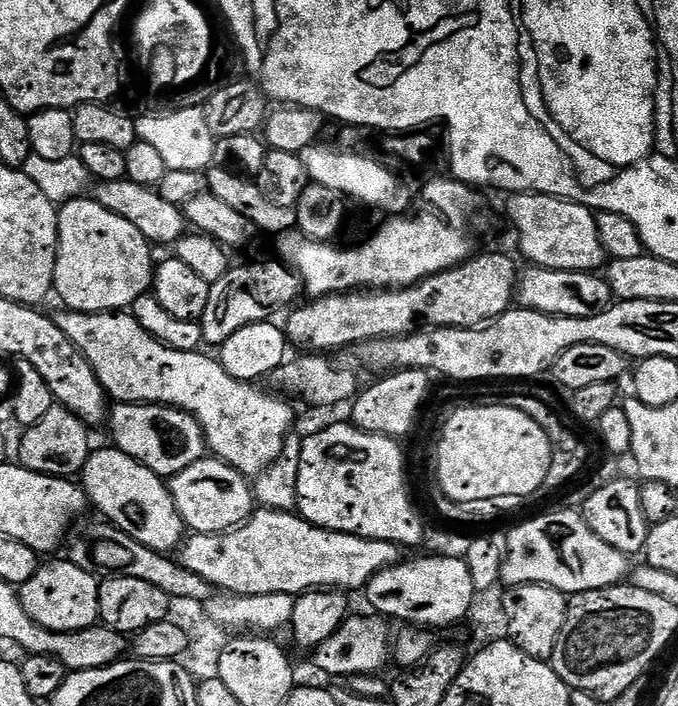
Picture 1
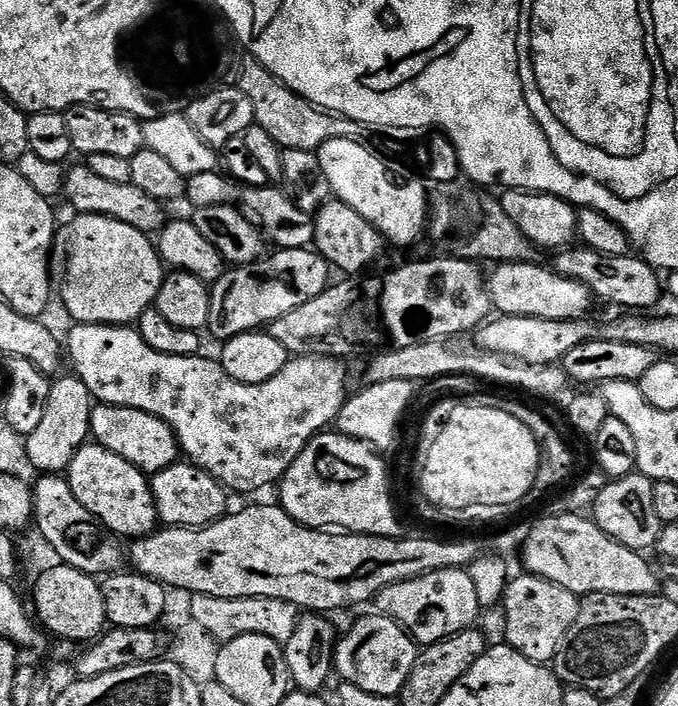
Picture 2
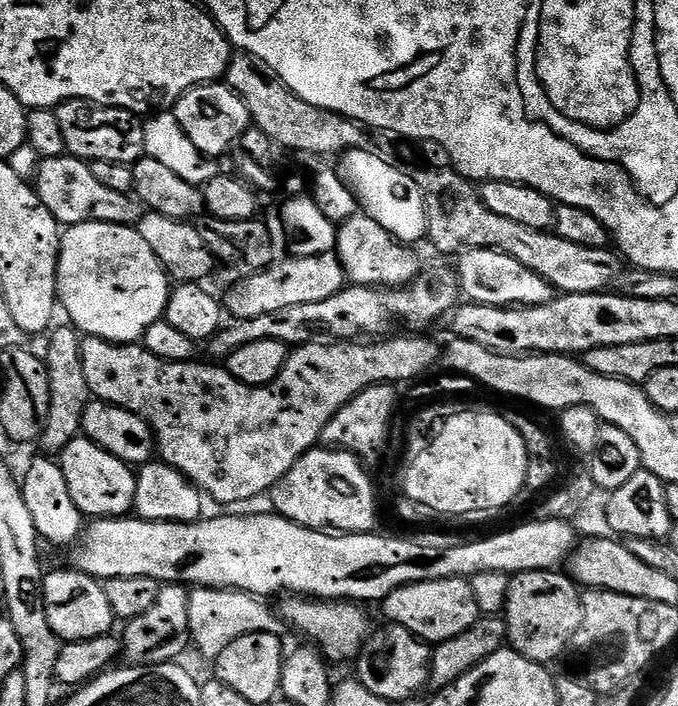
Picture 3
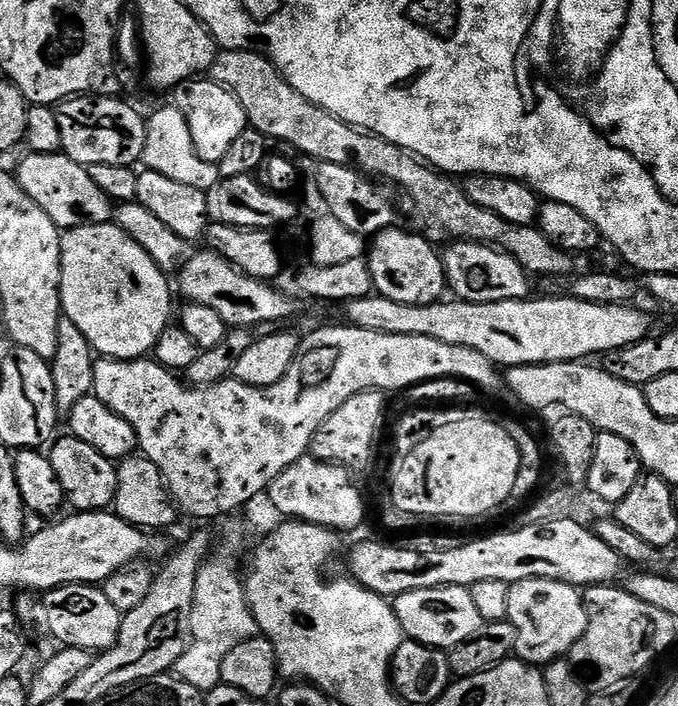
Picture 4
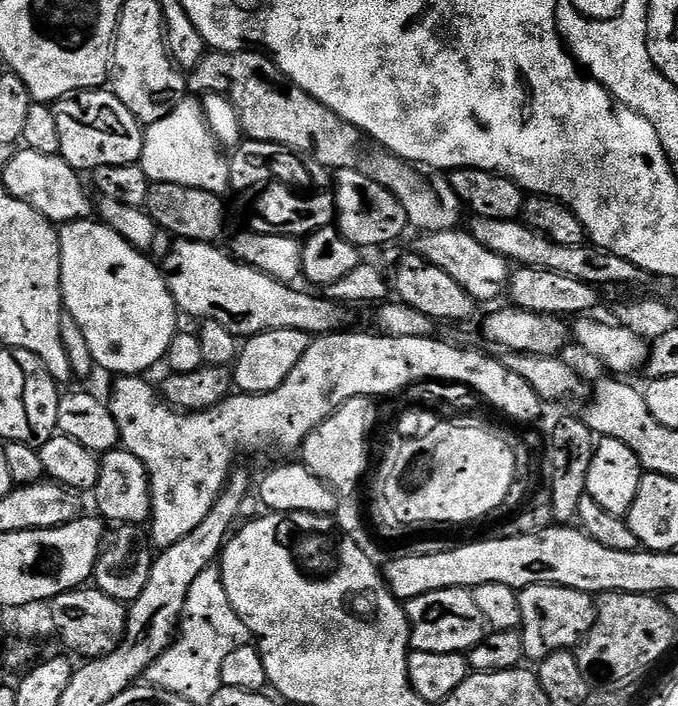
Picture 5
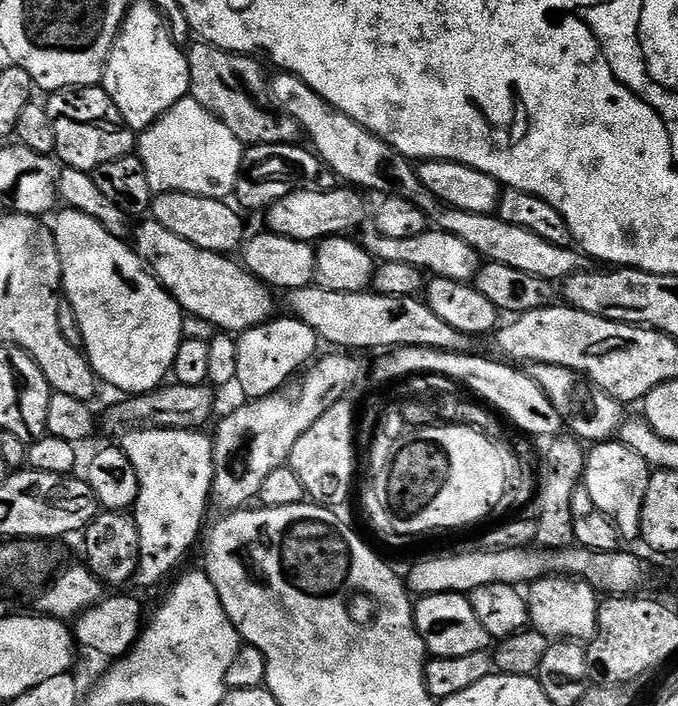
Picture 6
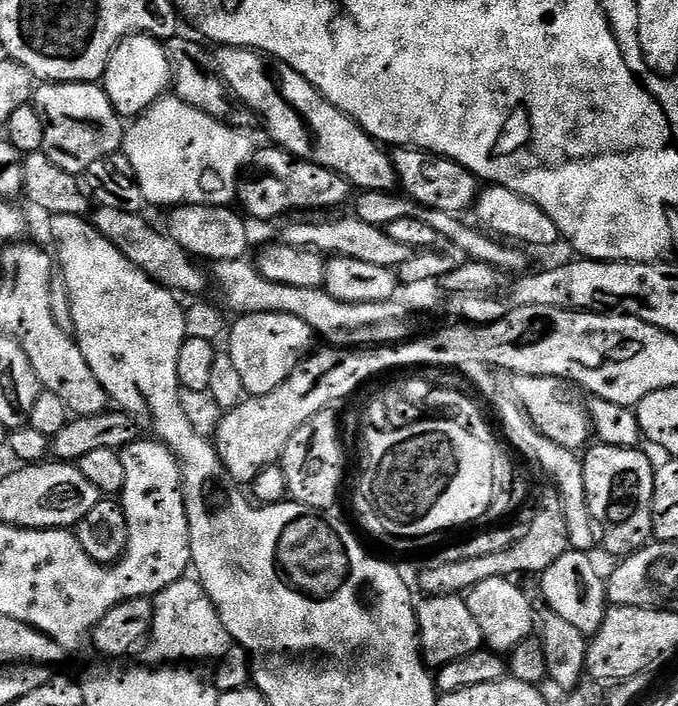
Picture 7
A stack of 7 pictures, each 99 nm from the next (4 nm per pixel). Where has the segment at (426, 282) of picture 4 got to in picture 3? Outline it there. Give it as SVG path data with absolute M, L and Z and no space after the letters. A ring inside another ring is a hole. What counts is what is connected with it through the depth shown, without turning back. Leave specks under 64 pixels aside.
M365 214L351 216L339 225L334 251L342 262L345 277L352 284L399 288L412 283L422 272L416 257L417 249L393 237L374 218Z

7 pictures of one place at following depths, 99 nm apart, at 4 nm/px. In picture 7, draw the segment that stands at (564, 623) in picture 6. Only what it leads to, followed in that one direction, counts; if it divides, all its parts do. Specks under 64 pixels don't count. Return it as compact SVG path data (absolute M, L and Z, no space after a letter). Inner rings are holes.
M570 550L562 554L562 558L554 562L554 566L541 572L538 577L540 592L544 595L543 603L546 607L554 610L558 618L566 618L570 626L586 634L595 634L600 629L604 621L604 613L610 607L605 577L602 572L600 576L599 570L592 565L592 558L587 552Z

